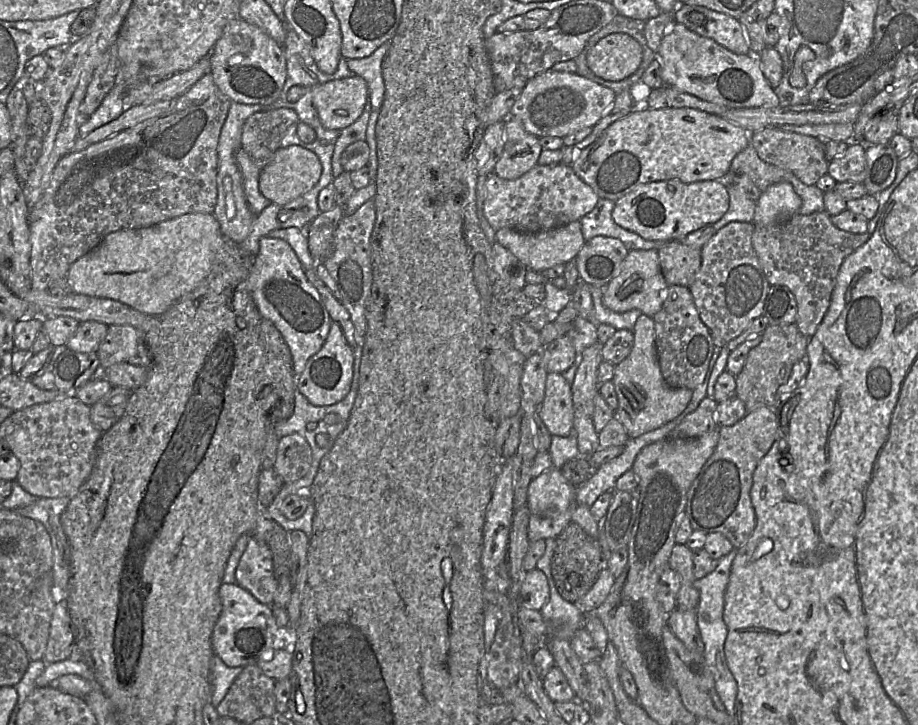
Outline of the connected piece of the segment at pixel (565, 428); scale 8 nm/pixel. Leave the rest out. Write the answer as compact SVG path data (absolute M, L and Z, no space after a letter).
M547 373L539 416L552 436L573 435L574 410L570 384L563 374Z

